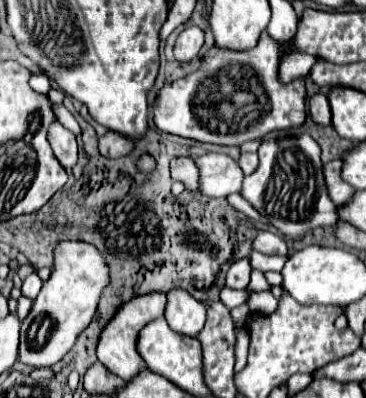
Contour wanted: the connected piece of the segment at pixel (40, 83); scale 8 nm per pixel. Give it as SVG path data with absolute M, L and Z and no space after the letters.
M31 74L29 78L29 86L35 90L35 92L41 92L41 94L47 94L49 88L51 88L51 82L45 74Z

